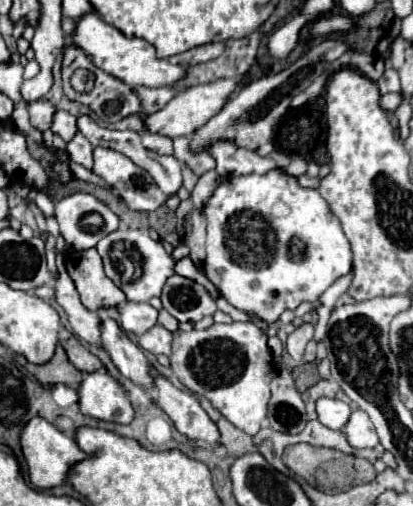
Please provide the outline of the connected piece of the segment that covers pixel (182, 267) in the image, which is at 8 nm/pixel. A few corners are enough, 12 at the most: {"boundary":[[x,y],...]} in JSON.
{"boundary":[[191,258],[175,262],[175,274],[205,286],[211,296],[219,290],[199,272]]}

